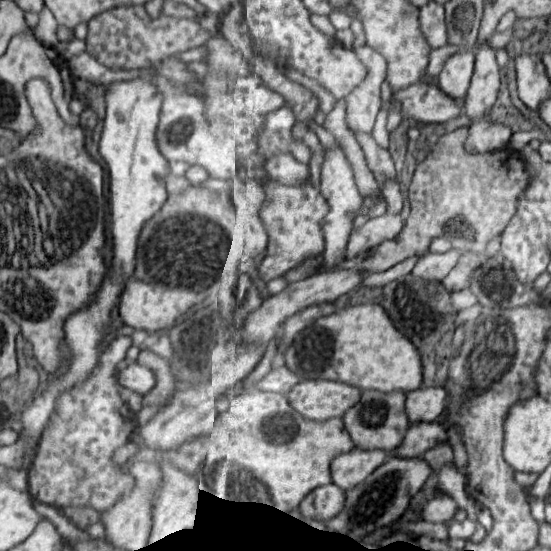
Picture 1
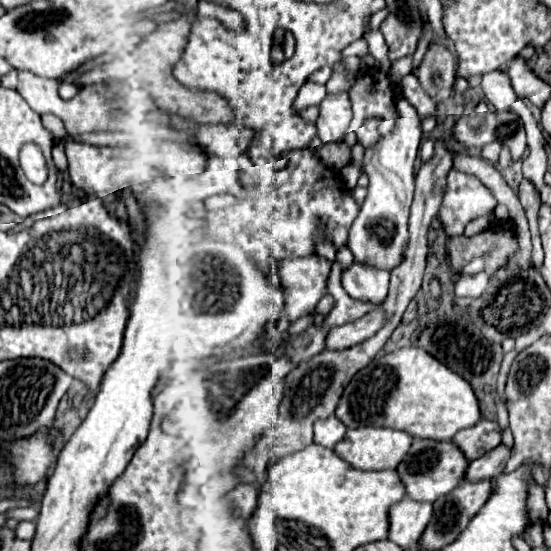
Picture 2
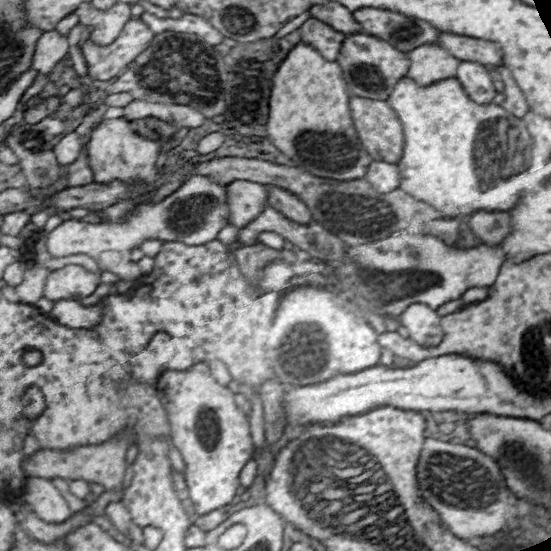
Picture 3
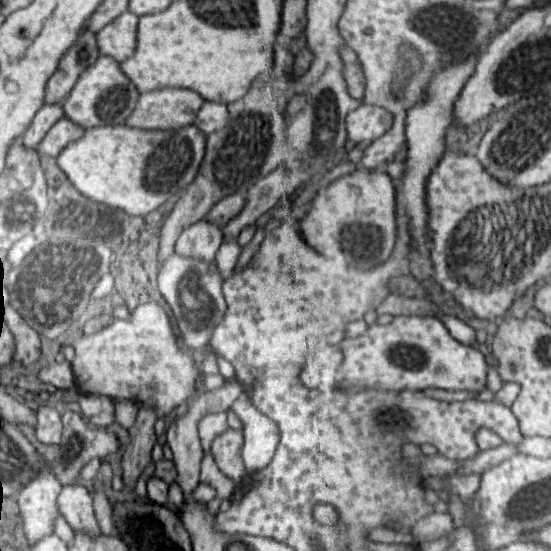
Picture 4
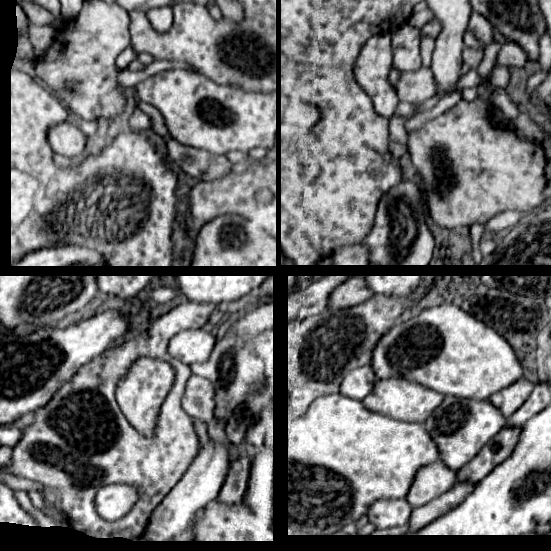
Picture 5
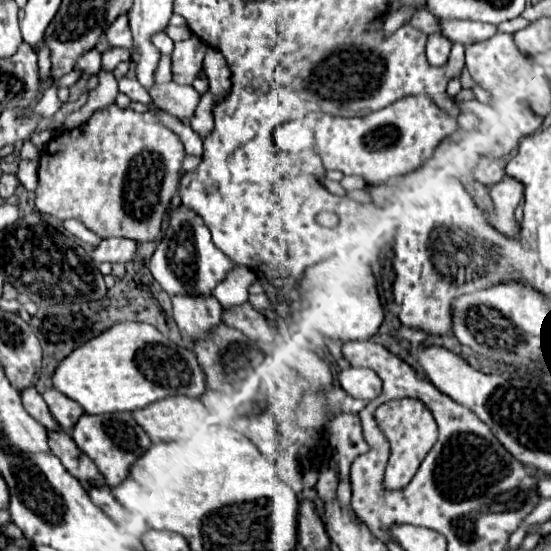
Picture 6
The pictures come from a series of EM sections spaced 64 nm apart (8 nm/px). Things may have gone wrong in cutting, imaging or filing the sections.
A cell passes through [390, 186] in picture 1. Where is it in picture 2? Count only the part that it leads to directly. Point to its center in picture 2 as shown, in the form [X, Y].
[380, 231]

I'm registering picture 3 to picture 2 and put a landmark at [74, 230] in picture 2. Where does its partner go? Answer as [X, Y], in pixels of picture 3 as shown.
[295, 502]

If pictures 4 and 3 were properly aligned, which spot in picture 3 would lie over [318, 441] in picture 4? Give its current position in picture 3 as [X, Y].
[102, 371]

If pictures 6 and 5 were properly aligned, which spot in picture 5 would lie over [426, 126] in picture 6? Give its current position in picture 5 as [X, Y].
[169, 98]

